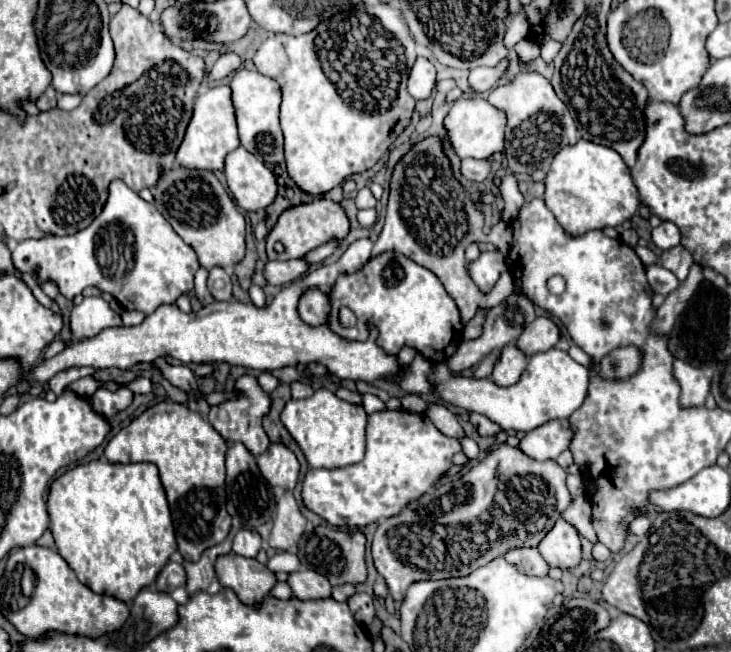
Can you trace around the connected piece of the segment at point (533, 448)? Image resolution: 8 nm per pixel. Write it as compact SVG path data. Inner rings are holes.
M568 418L550 420L538 426L536 430L524 434L518 448L534 460L550 460L550 458L558 458L558 454L570 446L572 436L574 430Z

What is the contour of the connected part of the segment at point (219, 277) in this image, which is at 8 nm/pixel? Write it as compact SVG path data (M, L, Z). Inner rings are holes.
M224 268L210 270L208 290L216 300L232 300L232 280Z

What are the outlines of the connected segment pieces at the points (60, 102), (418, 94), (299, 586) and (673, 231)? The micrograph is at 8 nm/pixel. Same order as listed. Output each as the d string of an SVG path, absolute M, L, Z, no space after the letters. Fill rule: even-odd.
M60 94L57 100L57 107L62 110L72 110L80 105L82 96L80 94Z
M420 56L416 58L412 70L410 70L410 78L408 78L408 92L416 98L416 100L424 100L432 94L432 88L436 84L436 68L434 64Z
M298 570L288 574L288 584L294 590L294 596L300 600L328 598L332 592L330 582L312 570Z
M662 222L660 226L656 226L652 230L652 240L658 248L662 250L668 250L668 248L674 248L680 244L680 228L672 222Z

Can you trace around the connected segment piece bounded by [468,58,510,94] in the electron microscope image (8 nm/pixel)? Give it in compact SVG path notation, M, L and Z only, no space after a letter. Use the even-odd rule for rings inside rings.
M502 58L496 66L488 68L488 66L480 66L480 68L474 68L470 72L470 86L474 92L488 92L490 88L494 88L506 74L508 74L508 64L510 60L508 58Z

